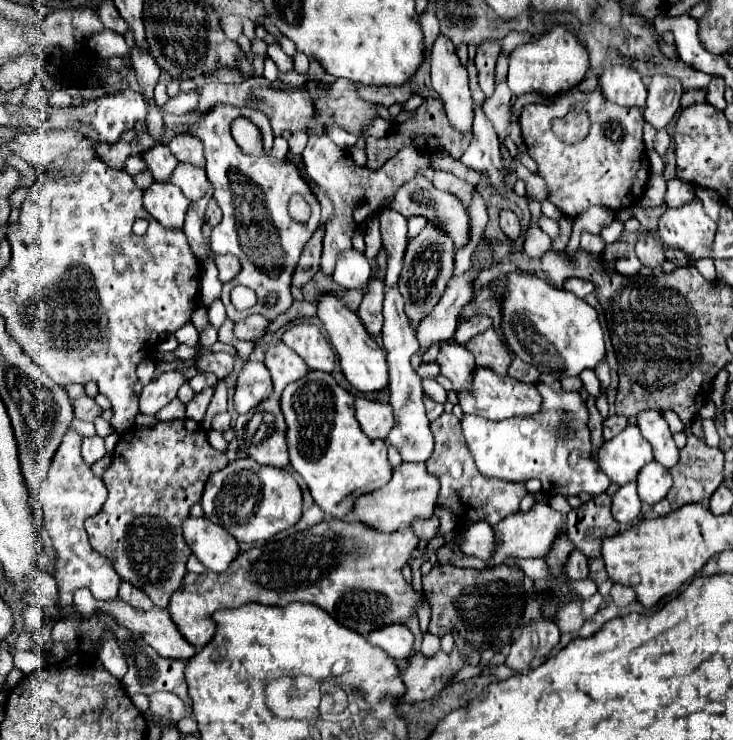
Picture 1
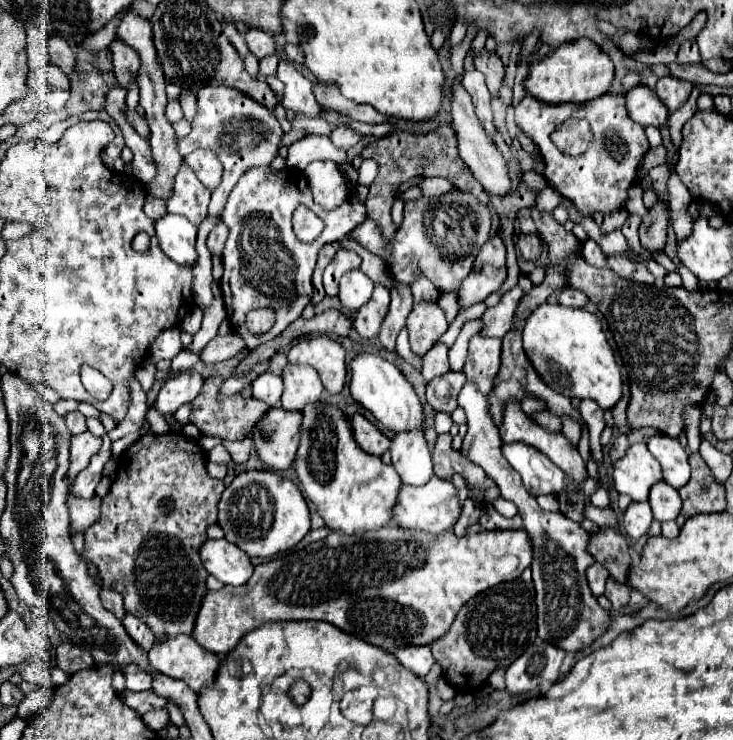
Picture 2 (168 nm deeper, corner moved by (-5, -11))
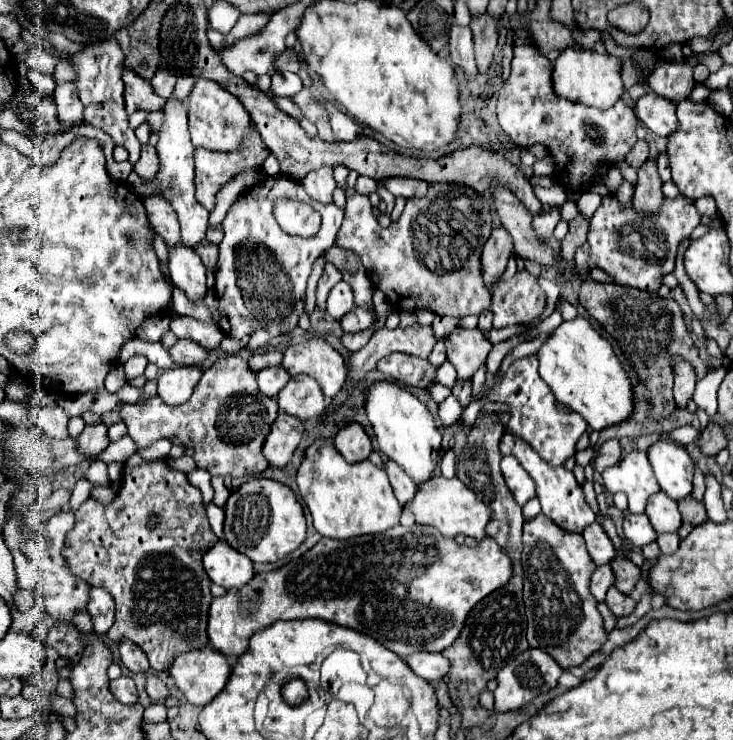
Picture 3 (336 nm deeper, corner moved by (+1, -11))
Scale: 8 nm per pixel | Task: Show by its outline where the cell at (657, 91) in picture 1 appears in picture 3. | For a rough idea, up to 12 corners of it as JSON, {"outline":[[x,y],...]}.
{"outline":[[659,63],[647,83],[673,103],[695,87],[693,65]]}

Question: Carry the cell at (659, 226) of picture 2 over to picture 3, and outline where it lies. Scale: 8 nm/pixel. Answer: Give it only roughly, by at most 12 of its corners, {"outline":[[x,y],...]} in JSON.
{"outline":[[657,155],[637,169],[633,205],[657,211],[663,201]]}

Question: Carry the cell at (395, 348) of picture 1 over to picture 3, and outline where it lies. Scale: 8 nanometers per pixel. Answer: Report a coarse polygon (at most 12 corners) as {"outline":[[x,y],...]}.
{"outline":[[391,459],[385,465],[401,507],[417,493],[415,483]]}

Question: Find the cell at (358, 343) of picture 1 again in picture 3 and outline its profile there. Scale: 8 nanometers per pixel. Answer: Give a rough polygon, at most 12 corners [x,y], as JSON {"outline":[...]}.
{"outline":[[377,381],[365,409],[381,453],[417,487],[433,477],[441,433],[401,385]]}

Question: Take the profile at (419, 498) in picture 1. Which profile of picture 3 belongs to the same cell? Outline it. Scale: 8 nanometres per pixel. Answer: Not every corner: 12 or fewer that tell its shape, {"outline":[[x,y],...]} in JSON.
{"outline":[[433,477],[409,503],[445,537],[487,535],[491,509],[457,477]]}

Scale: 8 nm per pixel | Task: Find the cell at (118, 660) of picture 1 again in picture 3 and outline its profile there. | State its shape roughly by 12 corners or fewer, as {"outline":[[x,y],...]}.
{"outline":[[147,675],[147,693],[155,703],[171,695],[155,675]]}

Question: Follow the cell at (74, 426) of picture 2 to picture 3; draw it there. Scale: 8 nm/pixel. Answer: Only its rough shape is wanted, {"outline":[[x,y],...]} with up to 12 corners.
{"outline":[[33,407],[29,419],[55,439],[67,439],[61,407]]}

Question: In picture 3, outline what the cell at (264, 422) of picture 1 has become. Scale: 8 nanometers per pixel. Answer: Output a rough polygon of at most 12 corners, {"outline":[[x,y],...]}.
{"outline":[[281,413],[263,445],[273,467],[285,467],[301,441],[303,423]]}

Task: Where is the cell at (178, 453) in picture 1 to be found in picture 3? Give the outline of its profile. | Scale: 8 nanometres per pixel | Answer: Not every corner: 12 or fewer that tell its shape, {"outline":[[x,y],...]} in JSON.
{"outline":[[139,453],[75,511],[69,571],[161,673],[203,649],[217,543],[187,475]]}

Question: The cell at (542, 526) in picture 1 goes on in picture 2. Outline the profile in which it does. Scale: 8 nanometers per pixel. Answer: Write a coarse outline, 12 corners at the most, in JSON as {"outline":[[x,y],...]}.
{"outline":[[525,529],[331,531],[207,591],[193,639],[265,621],[429,645],[533,563]]}

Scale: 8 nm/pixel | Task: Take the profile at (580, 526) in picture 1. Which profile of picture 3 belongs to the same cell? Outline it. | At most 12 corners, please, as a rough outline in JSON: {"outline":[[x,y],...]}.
{"outline":[[615,557],[611,569],[615,587],[631,593],[641,579],[641,569],[625,557]]}

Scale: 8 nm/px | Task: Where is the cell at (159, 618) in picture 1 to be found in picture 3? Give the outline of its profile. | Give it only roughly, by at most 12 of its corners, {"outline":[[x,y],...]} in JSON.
{"outline":[[205,647],[179,655],[167,675],[191,705],[223,691],[231,665]]}

